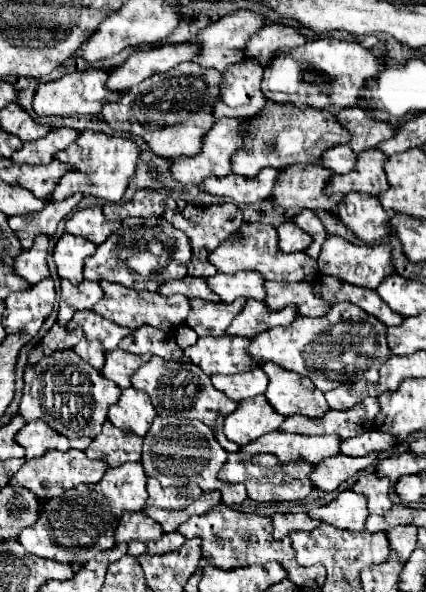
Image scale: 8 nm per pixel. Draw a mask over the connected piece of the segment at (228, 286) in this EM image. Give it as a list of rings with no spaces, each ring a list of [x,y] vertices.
[[[236,272],[236,274],[216,274],[208,278],[208,286],[222,298],[222,302],[234,302],[236,298],[254,298],[264,300],[266,288],[264,278],[258,278],[254,272]]]

